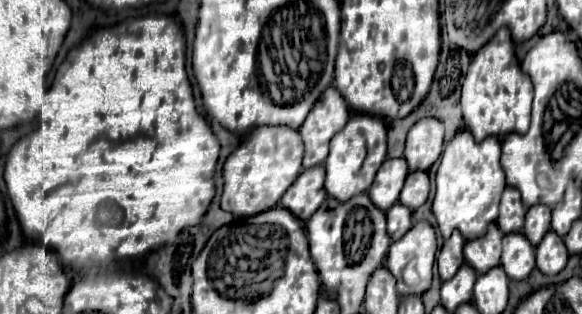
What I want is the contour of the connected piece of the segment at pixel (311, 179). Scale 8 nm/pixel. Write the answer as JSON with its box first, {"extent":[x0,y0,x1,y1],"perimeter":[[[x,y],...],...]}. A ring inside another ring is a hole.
{"extent":[280,164,326,220],"perimeter":[[[322,164],[306,168],[294,180],[294,184],[284,192],[284,196],[280,200],[282,206],[288,208],[300,220],[308,220],[326,198],[324,176],[326,176],[326,172],[324,172]]]}

